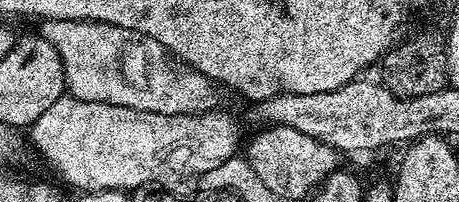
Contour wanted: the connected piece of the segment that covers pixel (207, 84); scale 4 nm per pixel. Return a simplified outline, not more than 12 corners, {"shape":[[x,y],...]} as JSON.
{"shape":[[45,19],[71,97],[203,114],[221,89],[145,33]]}

